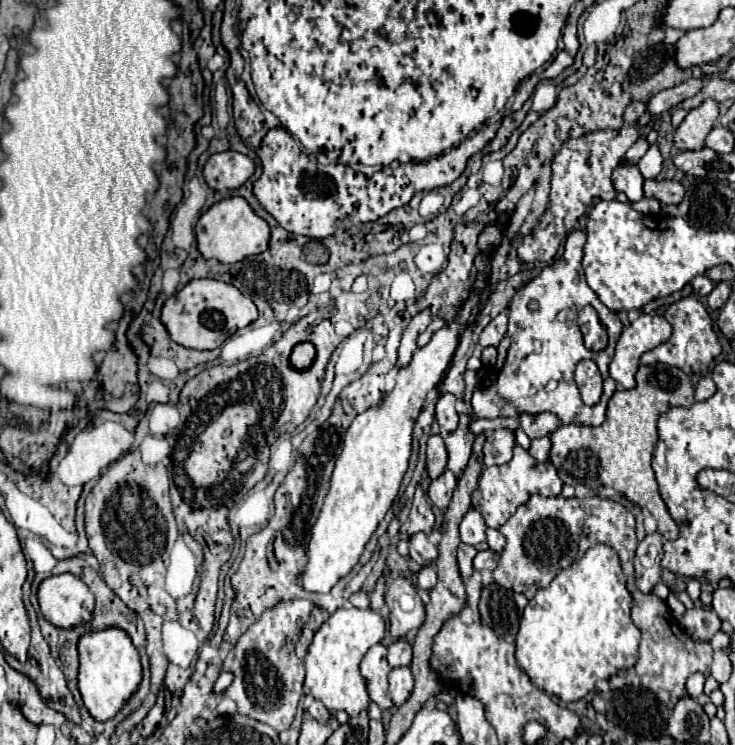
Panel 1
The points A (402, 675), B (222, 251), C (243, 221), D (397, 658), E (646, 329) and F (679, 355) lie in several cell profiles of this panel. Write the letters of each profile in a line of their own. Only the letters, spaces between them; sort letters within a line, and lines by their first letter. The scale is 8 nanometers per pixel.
A
B C
D
E
F

